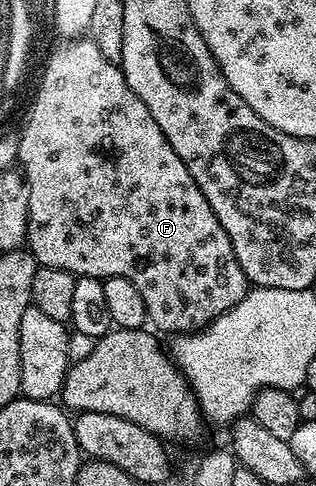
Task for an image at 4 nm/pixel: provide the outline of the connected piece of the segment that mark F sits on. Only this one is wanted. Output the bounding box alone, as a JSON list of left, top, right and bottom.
[18,40,250,336]

